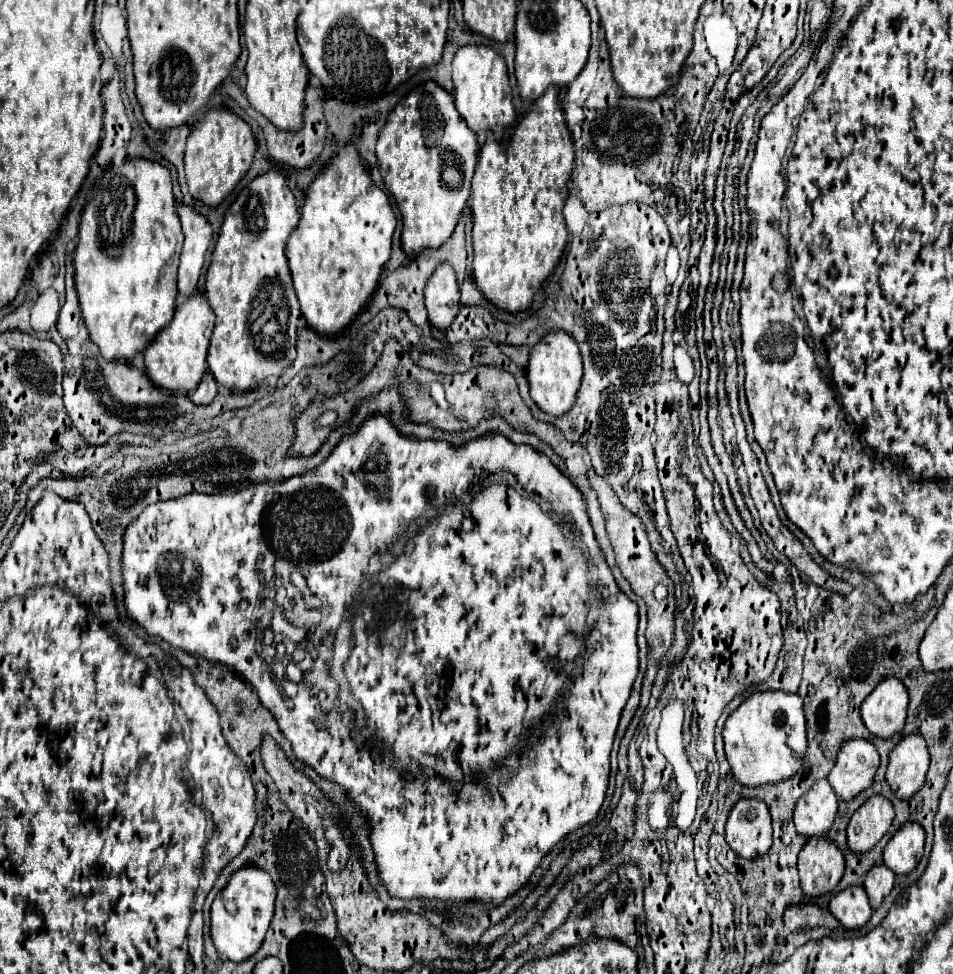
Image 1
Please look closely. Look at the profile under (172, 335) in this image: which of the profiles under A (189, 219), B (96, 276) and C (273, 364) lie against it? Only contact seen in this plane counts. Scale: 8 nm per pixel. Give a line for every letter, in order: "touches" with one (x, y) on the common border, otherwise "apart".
A: touches (190, 295)
B: touches (162, 328)
C: touches (212, 330)

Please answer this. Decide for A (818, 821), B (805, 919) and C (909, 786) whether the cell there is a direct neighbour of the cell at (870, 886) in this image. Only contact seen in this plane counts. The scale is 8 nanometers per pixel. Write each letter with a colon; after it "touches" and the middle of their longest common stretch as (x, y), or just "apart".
A: apart
B: apart
C: apart

